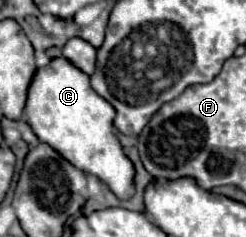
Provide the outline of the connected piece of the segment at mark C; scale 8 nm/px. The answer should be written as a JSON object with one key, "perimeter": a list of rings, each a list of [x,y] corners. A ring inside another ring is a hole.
{"perimeter":[[[64,56],[52,58],[46,66],[36,68],[28,86],[24,118],[40,142],[58,150],[76,168],[98,176],[118,198],[130,198],[134,194],[134,170],[114,134],[112,106],[92,90],[90,76],[72,66]]]}

